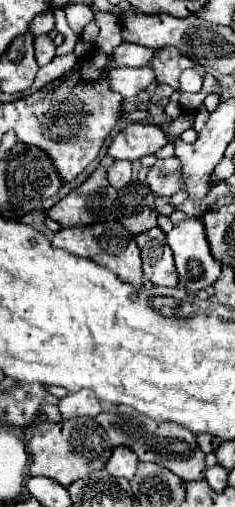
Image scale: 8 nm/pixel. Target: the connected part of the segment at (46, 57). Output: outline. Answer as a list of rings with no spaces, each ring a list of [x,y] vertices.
[[[39,35],[35,37],[35,59],[39,67],[47,65],[55,57],[55,43],[51,41],[49,35]]]

